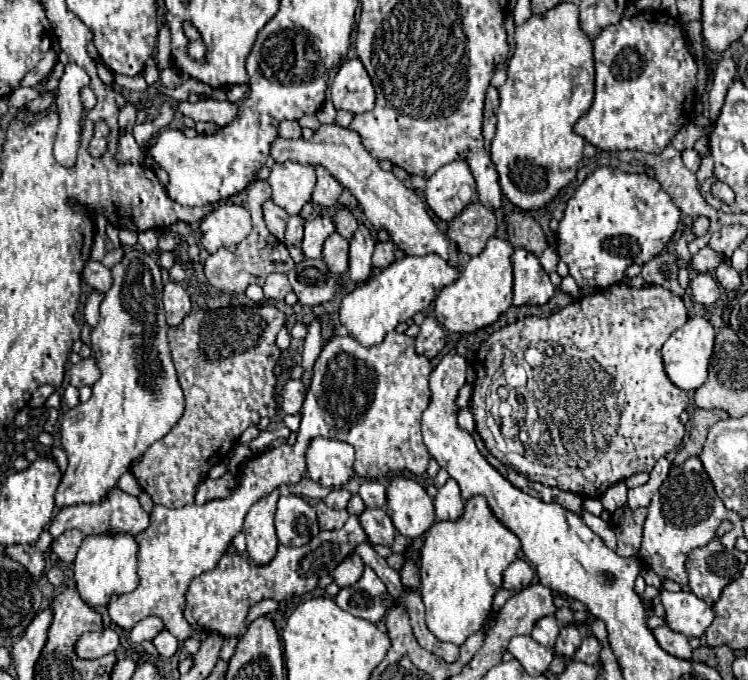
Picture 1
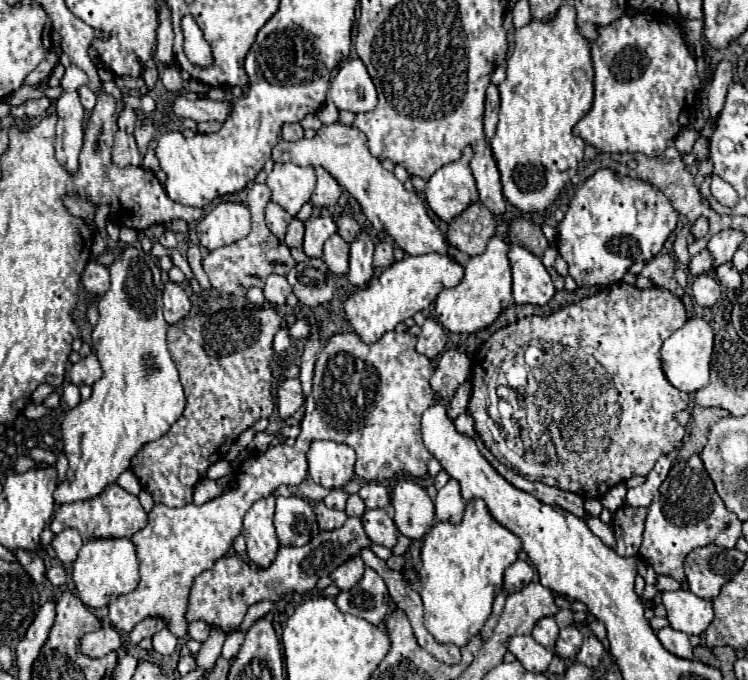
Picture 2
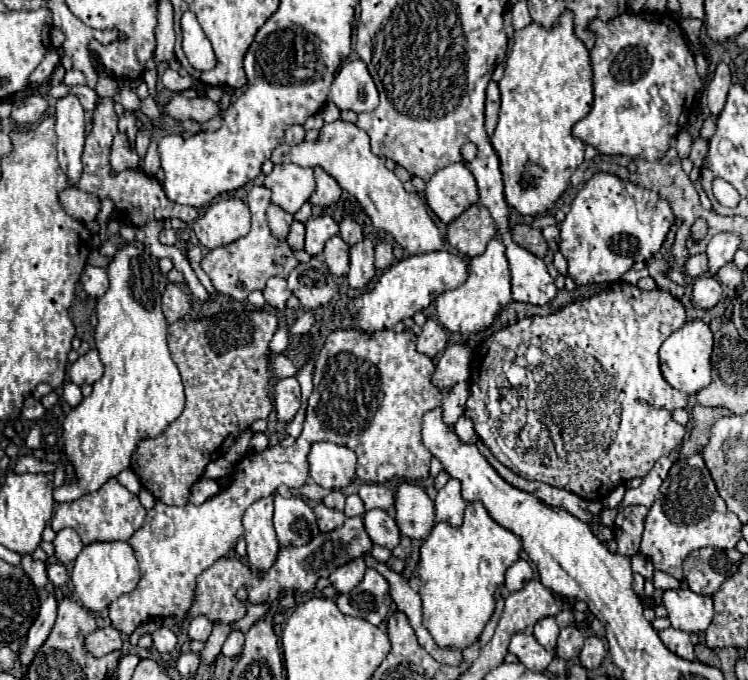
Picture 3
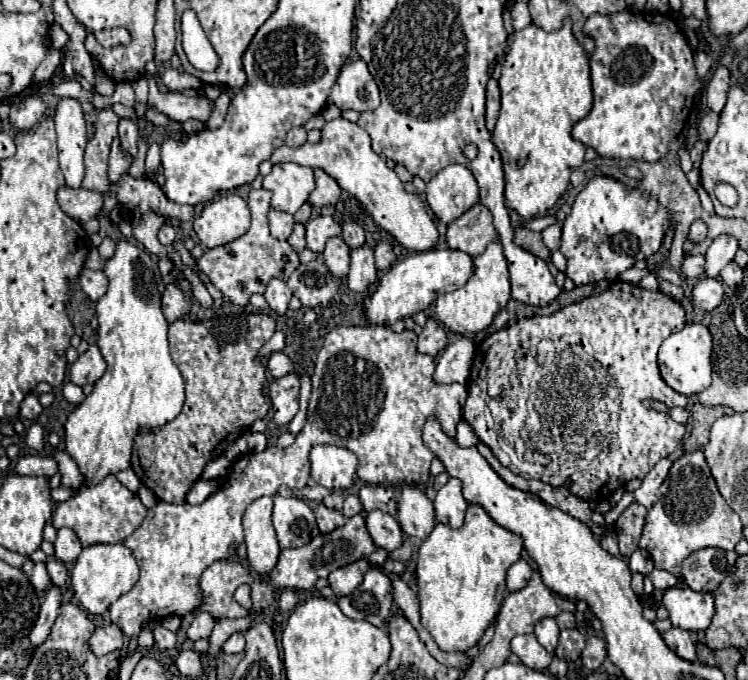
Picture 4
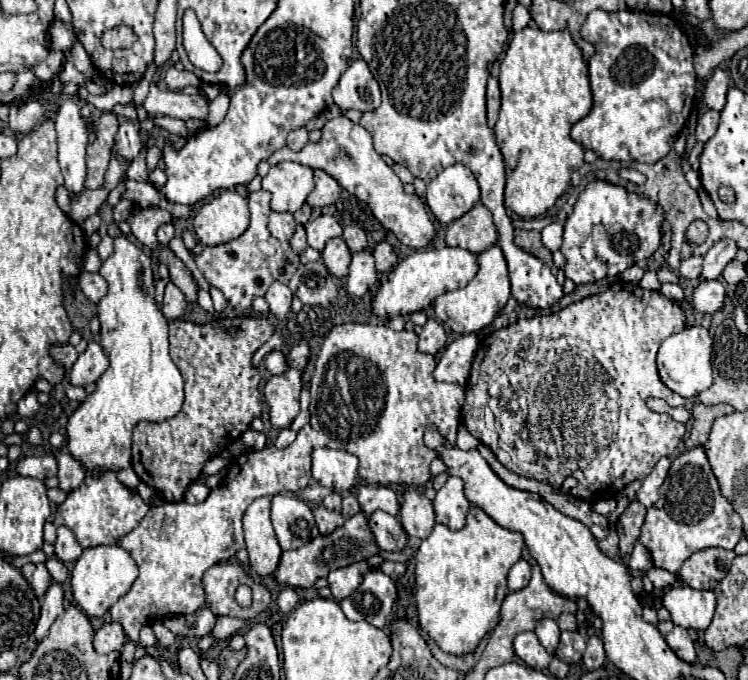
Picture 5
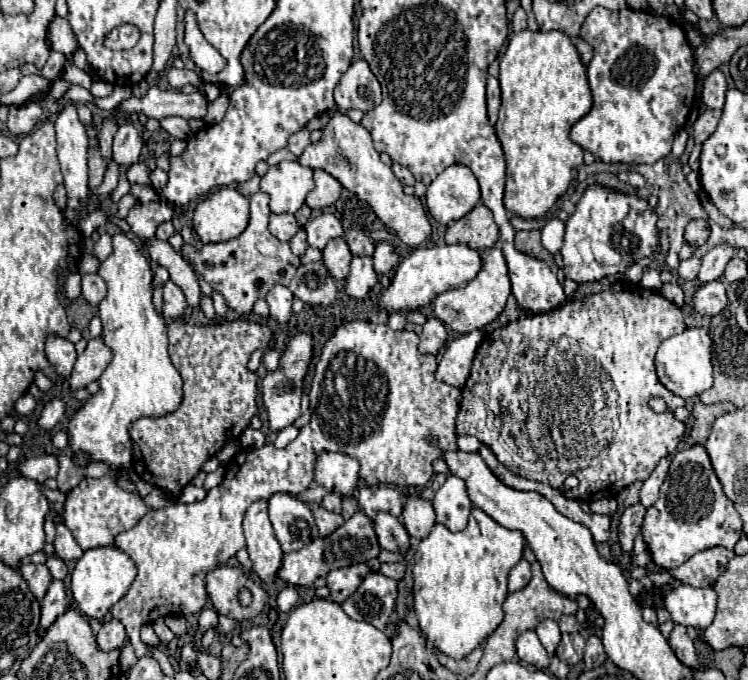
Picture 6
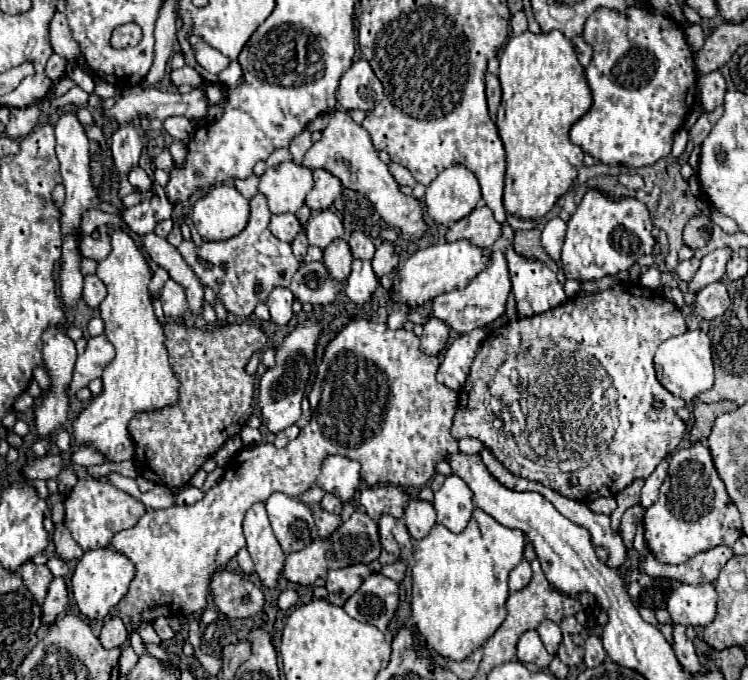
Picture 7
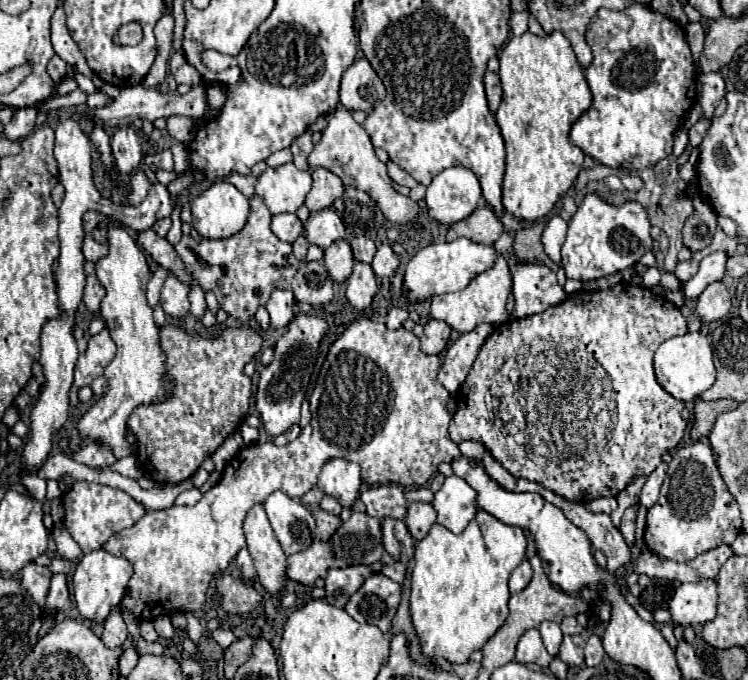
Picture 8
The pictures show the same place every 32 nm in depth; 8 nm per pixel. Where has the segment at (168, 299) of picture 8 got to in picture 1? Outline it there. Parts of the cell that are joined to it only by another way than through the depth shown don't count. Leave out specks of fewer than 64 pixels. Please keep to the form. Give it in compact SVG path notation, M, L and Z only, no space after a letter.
M168 282L164 286L164 312L170 326L180 324L190 312L190 296L182 286L178 286L178 282Z

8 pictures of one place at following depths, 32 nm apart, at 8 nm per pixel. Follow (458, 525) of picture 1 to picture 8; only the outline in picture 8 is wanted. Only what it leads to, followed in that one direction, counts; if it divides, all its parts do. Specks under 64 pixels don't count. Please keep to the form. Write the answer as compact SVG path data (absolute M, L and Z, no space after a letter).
M480 510L476 514L476 518L466 526L466 530L462 534L452 534L448 528L444 528L442 524L434 524L430 528L430 534L418 542L416 546L416 552L414 552L414 570L412 570L412 592L410 592L410 618L412 618L412 626L414 626L414 632L420 640L420 648L422 648L422 654L428 658L428 660L434 660L434 658L444 658L446 662L452 662L452 664L466 664L470 654L474 650L480 650L496 632L498 628L506 622L510 610L508 610L508 598L510 598L510 592L508 592L508 578L510 578L510 572L522 564L522 560L526 558L526 536L522 532L522 528L518 526L508 526L504 522L500 522L498 518L494 518L492 514Z

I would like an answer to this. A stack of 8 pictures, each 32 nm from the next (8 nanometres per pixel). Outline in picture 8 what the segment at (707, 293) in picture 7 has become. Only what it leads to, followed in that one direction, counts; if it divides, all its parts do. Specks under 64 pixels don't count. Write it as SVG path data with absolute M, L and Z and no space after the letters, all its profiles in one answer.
M722 282L710 284L696 302L696 312L702 322L716 322L722 316L726 316L732 308L730 292Z

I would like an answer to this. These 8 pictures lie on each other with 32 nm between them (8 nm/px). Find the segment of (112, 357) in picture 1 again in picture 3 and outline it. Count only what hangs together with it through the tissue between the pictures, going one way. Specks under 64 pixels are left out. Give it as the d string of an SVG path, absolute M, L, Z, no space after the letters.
M120 244L114 258L106 266L110 288L102 298L98 298L96 314L96 348L104 362L104 376L94 382L94 390L88 398L84 398L64 420L64 452L68 460L76 468L76 482L62 484L54 488L54 500L72 502L88 492L98 490L108 478L118 476L118 472L130 468L130 456L138 446L140 438L154 438L166 430L170 422L174 422L184 410L184 384L176 364L170 358L166 330L168 322L162 314L162 294L158 290L158 280L152 270L150 252L134 246Z

